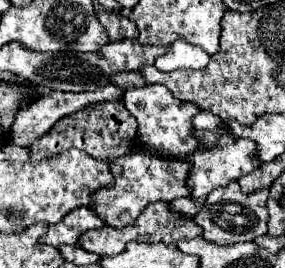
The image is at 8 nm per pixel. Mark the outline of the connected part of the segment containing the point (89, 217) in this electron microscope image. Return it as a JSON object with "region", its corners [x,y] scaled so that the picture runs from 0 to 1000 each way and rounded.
{"region":[[[312,769],[263,776],[263,791],[242,791],[207,836],[179,836],[165,873],[151,881],[151,903],[172,918],[221,918],[221,910],[270,910],[291,866],[305,858],[347,858],[375,843],[340,791],[326,791]]]}

